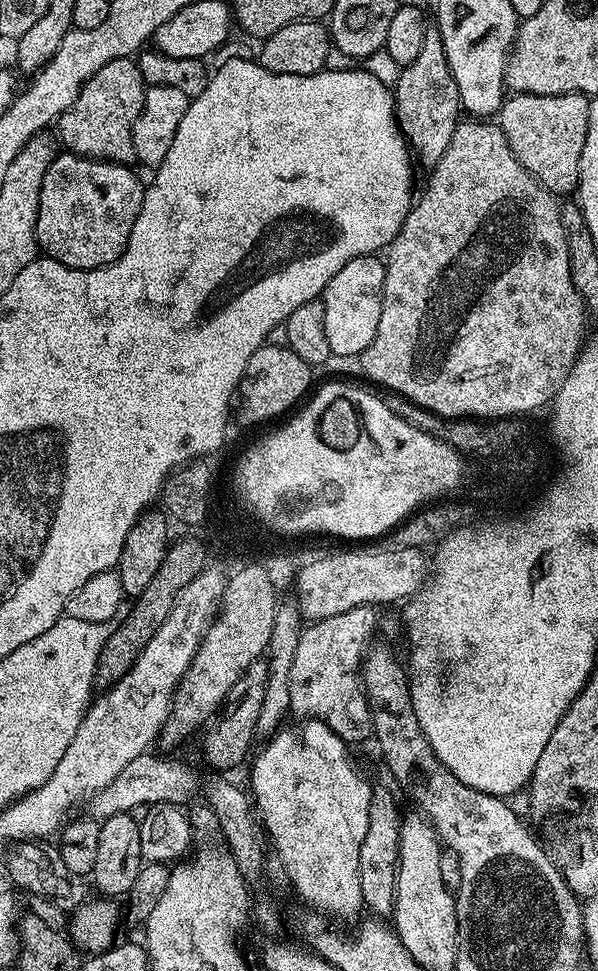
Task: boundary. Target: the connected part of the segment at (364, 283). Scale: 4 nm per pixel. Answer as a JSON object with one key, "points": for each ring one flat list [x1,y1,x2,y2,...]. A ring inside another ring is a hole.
{"points":[[379,255,359,256,346,262,346,266,342,266,342,270,338,270,338,274,334,274,334,278,330,278,330,282,324,287,322,299,326,310,326,338,330,341,333,357,363,357,364,351,374,342,374,336,378,334,378,320,382,318,382,298,386,282,384,265,385,261]]}

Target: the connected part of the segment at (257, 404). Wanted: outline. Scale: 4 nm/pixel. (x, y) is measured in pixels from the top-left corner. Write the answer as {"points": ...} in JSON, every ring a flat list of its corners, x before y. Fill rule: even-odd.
{"points":[[265,344,251,355,250,362,241,380,244,402,238,411,243,427,266,422,278,416,287,415,290,409,304,394,311,391,313,367,294,354,287,345,271,346]]}

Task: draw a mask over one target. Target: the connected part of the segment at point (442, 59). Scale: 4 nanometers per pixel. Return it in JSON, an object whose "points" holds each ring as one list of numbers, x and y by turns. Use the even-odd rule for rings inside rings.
{"points":[[429,27,418,58,414,58,412,64,401,67,400,77,394,86,394,103,400,135,408,141,415,159,421,160,426,166,425,169,435,168,442,154,446,154,446,146,450,146,450,138,454,138,454,130,462,120,458,86,446,62,446,46,442,46,439,28]]}

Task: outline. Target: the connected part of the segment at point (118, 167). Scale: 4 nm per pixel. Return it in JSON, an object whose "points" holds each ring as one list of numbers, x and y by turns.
{"points":[[61,151,50,162,46,178,42,178,42,194,38,202,36,242,47,259,57,260,71,268,104,268,114,264,126,250,134,222,144,205,145,185,140,184,133,169,127,164,110,164,102,160,89,160,74,152]]}

